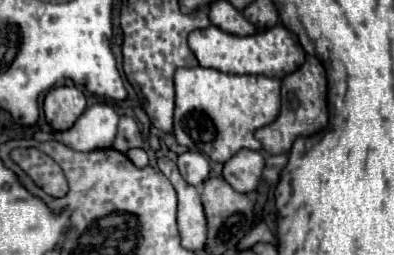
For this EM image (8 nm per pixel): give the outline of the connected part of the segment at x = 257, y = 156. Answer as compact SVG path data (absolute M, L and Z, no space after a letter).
M240 150L224 164L222 178L236 190L236 192L250 192L256 188L260 174L264 168L264 158L260 152L254 150Z

